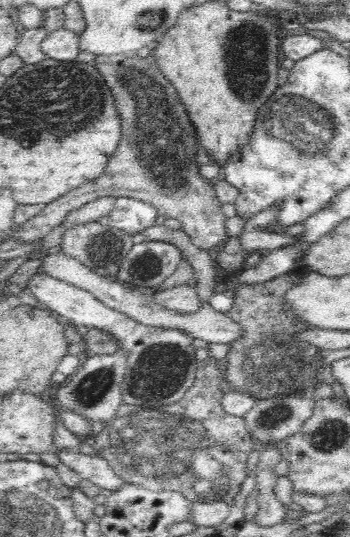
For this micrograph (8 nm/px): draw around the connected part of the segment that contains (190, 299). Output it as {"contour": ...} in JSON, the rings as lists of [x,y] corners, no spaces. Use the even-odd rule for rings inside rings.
{"contour":[[[187,283],[162,291],[156,291],[153,300],[165,308],[179,313],[193,313],[199,311],[202,304],[196,287]]]}

